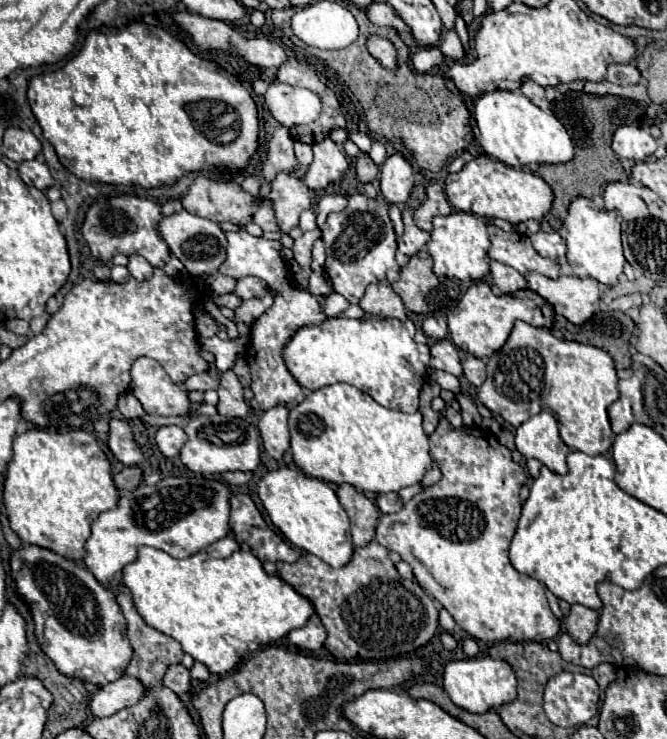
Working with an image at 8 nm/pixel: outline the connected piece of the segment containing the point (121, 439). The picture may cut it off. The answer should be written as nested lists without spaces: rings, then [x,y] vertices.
[[[109,418],[107,446],[111,454],[125,466],[135,466],[143,460],[141,448],[133,440],[133,430],[125,418]]]

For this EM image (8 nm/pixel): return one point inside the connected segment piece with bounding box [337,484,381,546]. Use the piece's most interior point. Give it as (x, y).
(363, 513)

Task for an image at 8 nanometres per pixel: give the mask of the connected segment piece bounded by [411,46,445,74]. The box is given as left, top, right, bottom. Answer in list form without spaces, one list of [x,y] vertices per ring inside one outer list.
[[[434,46],[434,48],[426,47],[426,51],[423,51],[422,53],[422,55],[413,55],[411,58],[414,69],[418,73],[422,74],[427,72],[445,61],[445,57],[436,46]]]

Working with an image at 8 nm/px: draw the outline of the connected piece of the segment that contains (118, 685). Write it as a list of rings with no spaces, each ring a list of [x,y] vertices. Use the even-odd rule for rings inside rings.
[[[119,678],[115,682],[103,686],[91,698],[89,708],[95,718],[105,718],[105,716],[113,716],[121,708],[137,704],[137,700],[141,696],[143,696],[143,684],[139,684],[139,680]]]

